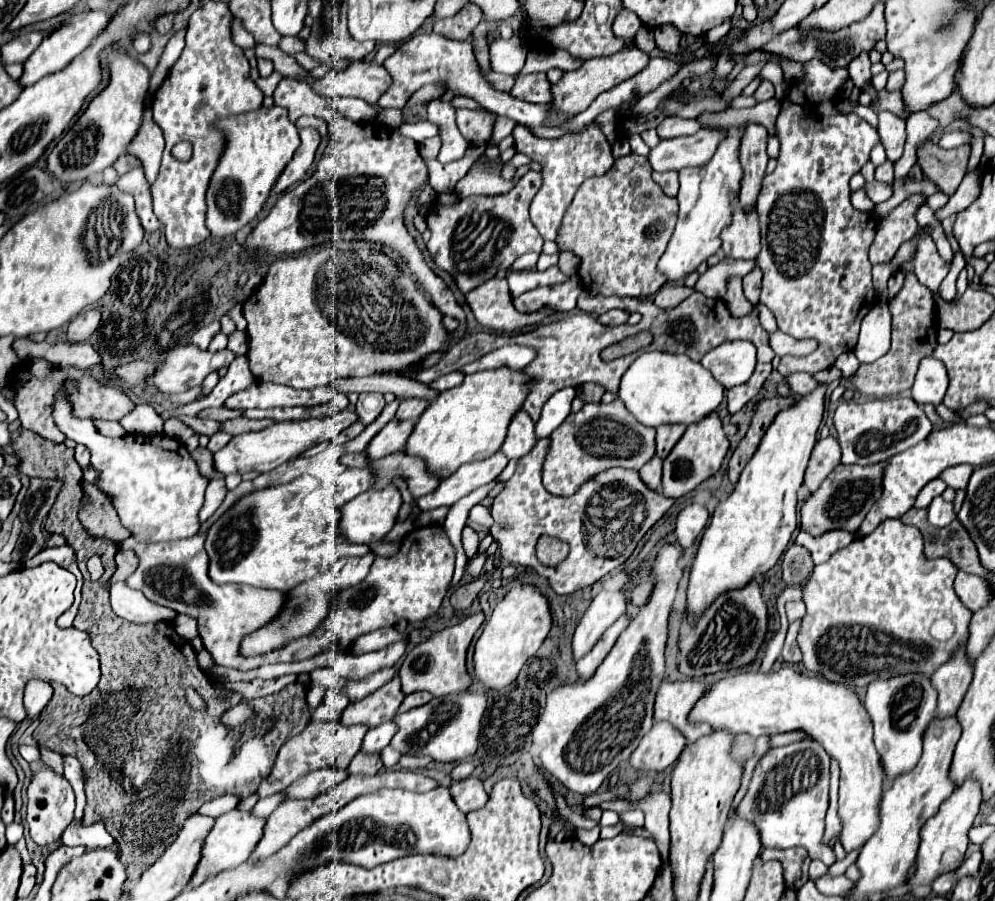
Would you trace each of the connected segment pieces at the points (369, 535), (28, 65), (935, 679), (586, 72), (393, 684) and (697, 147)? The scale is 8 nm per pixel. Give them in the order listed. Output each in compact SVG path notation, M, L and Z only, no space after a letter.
M388 486L384 490L368 490L356 498L352 498L348 504L342 506L342 518L338 522L340 534L350 540L352 544L370 544L370 542L378 542L382 540L390 528L396 522L398 516L398 508L402 504L402 496L398 492L396 486Z
M86 10L82 14L76 14L76 16L70 16L56 32L48 34L42 44L36 48L36 52L32 52L32 56L24 62L24 74L22 78L18 80L20 88L26 88L26 86L32 86L34 82L42 80L44 76L48 74L54 74L54 72L60 72L68 66L68 62L72 62L72 58L76 58L80 52L84 52L90 42L104 30L104 26L108 24L108 16L104 12L92 12L92 10Z
M960 648L948 664L942 664L932 676L930 682L938 692L938 708L936 720L944 720L946 716L954 716L960 706L970 682L972 682L972 664L966 660L966 650Z
M632 40L630 46L618 50L616 54L610 54L610 56L596 56L596 58L590 58L586 60L578 70L572 70L572 72L566 72L562 76L562 80L558 84L552 86L552 94L554 94L554 108L556 108L556 114L552 116L552 120L548 120L548 126L558 126L560 120L568 118L568 116L574 116L576 112L582 112L584 108L588 108L592 104L592 100L596 100L596 96L600 92L606 92L610 88L614 88L616 84L636 76L636 72L644 70L650 62L650 56L648 52L640 50L636 46L636 42Z
M394 676L388 684L384 684L384 688L380 688L380 692L368 696L368 700L360 700L360 704L348 704L344 714L354 714L354 724L376 728L398 712L402 700L404 692L400 690L398 676Z
M704 126L692 136L666 138L656 148L652 148L648 160L654 170L680 170L686 166L704 166L718 150L720 140L726 132L720 128Z

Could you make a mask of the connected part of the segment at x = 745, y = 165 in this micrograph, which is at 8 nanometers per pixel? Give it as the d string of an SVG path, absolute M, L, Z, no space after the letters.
M752 122L744 126L740 138L740 164L744 172L740 184L740 200L744 206L754 206L760 192L760 180L764 178L764 170L768 164L766 138L768 130L764 126Z

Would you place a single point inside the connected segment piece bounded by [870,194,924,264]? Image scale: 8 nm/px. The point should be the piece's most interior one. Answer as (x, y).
(899, 225)

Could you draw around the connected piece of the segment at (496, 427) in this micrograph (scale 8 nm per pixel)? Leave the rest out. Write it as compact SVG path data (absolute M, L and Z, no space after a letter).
M510 368L468 374L460 386L444 390L434 402L430 402L414 424L404 452L422 458L426 462L426 470L440 480L452 476L466 462L490 458L500 450L514 410L524 402L526 382L528 376Z

